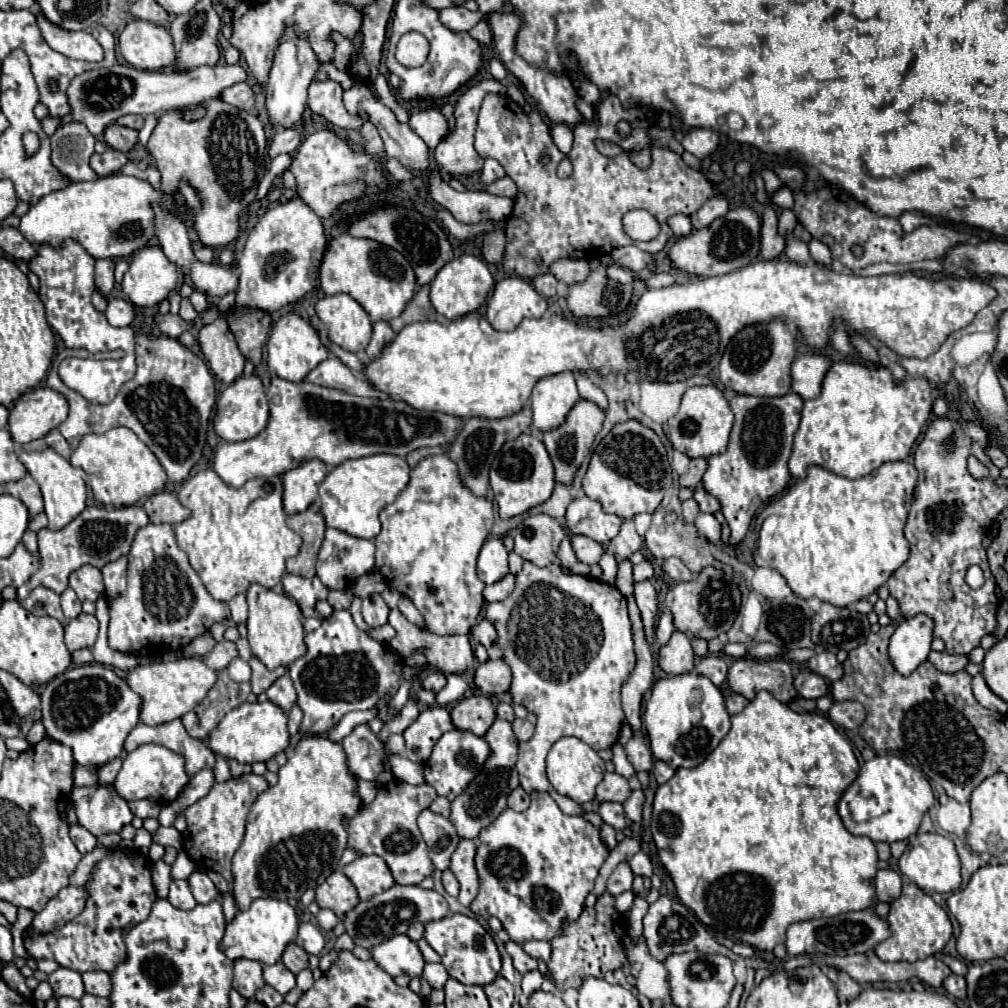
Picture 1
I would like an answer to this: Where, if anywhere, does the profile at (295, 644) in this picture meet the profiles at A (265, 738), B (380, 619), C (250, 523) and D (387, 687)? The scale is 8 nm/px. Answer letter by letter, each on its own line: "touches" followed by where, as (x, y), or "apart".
A: apart
B: apart
C: touches (261, 585)
D: touches (303, 654)

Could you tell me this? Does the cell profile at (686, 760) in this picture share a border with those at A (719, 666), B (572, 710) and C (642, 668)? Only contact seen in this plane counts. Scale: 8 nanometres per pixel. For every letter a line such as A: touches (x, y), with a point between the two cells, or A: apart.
A: touches (707, 677)
B: apart
C: touches (641, 714)

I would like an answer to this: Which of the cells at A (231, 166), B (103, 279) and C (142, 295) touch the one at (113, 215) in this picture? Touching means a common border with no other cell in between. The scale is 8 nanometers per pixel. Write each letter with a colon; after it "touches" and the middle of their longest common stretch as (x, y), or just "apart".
A: touches (198, 196)
B: touches (106, 257)
C: touches (141, 249)

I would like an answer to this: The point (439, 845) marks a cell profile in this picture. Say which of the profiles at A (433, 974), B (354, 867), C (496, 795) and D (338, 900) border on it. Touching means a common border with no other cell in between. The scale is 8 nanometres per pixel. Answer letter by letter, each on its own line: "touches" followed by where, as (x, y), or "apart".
A: apart
B: apart
C: touches (454, 828)
D: apart

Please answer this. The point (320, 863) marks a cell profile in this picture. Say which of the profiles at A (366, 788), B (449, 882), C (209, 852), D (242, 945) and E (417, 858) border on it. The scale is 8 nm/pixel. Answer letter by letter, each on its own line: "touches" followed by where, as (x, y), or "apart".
A: touches (357, 794)
B: apart
C: touches (244, 834)
D: touches (266, 897)
E: touches (346, 827)

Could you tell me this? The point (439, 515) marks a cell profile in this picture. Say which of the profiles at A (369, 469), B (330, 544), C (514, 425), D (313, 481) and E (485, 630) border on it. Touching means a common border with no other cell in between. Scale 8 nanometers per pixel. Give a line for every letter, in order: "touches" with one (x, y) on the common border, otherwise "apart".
A: touches (390, 503)
B: touches (374, 553)
C: touches (461, 478)
D: apart
E: touches (474, 623)

